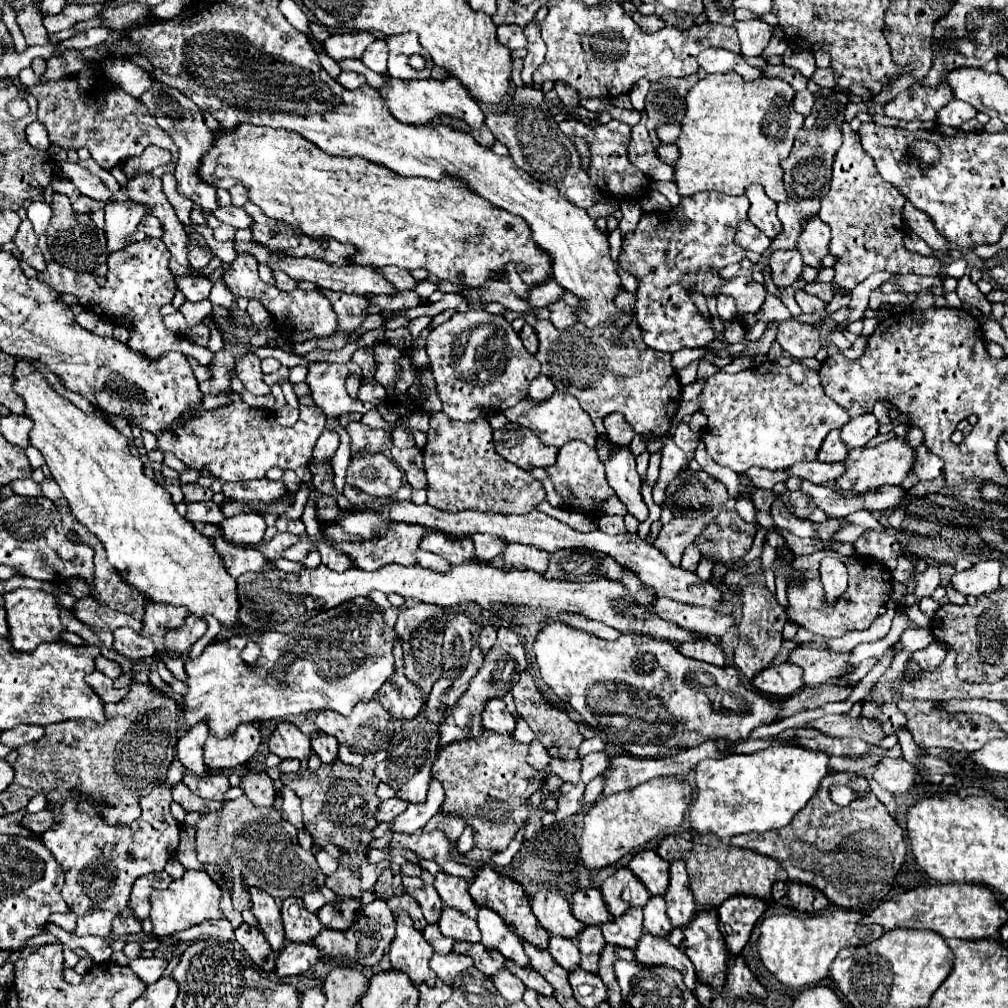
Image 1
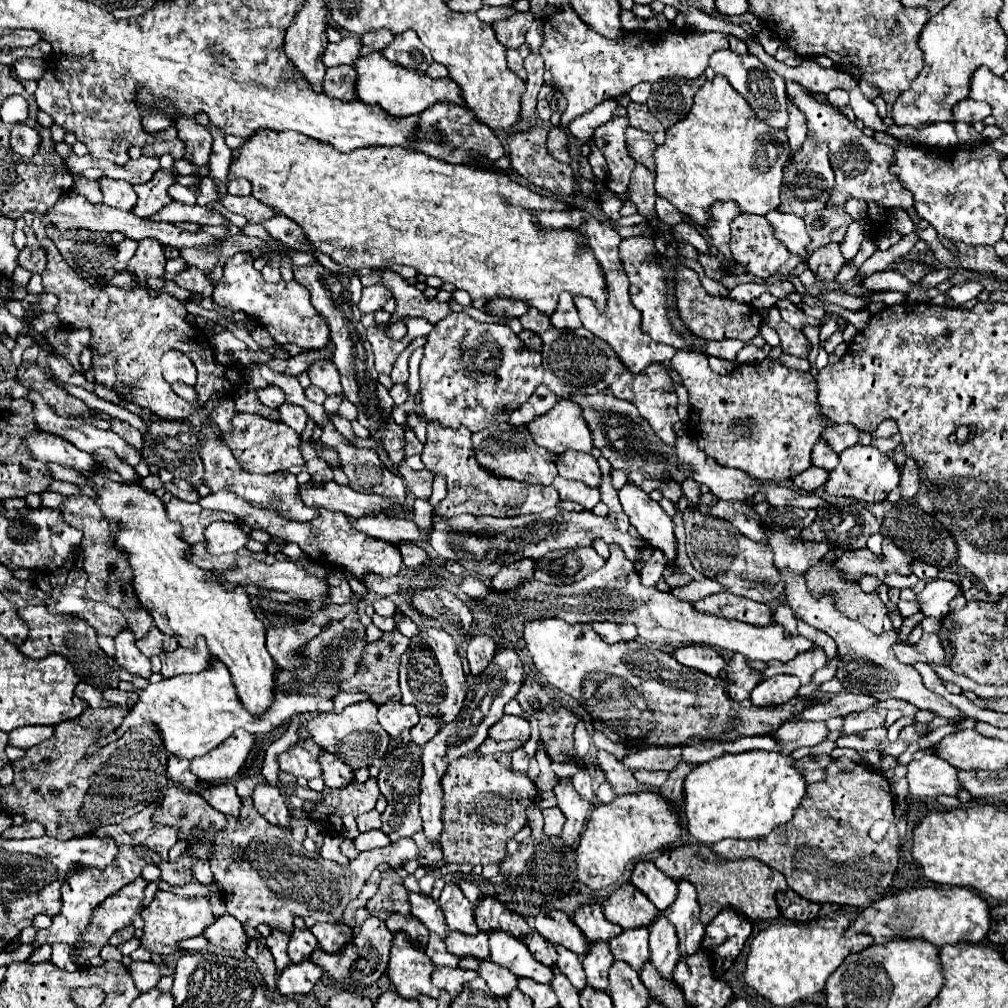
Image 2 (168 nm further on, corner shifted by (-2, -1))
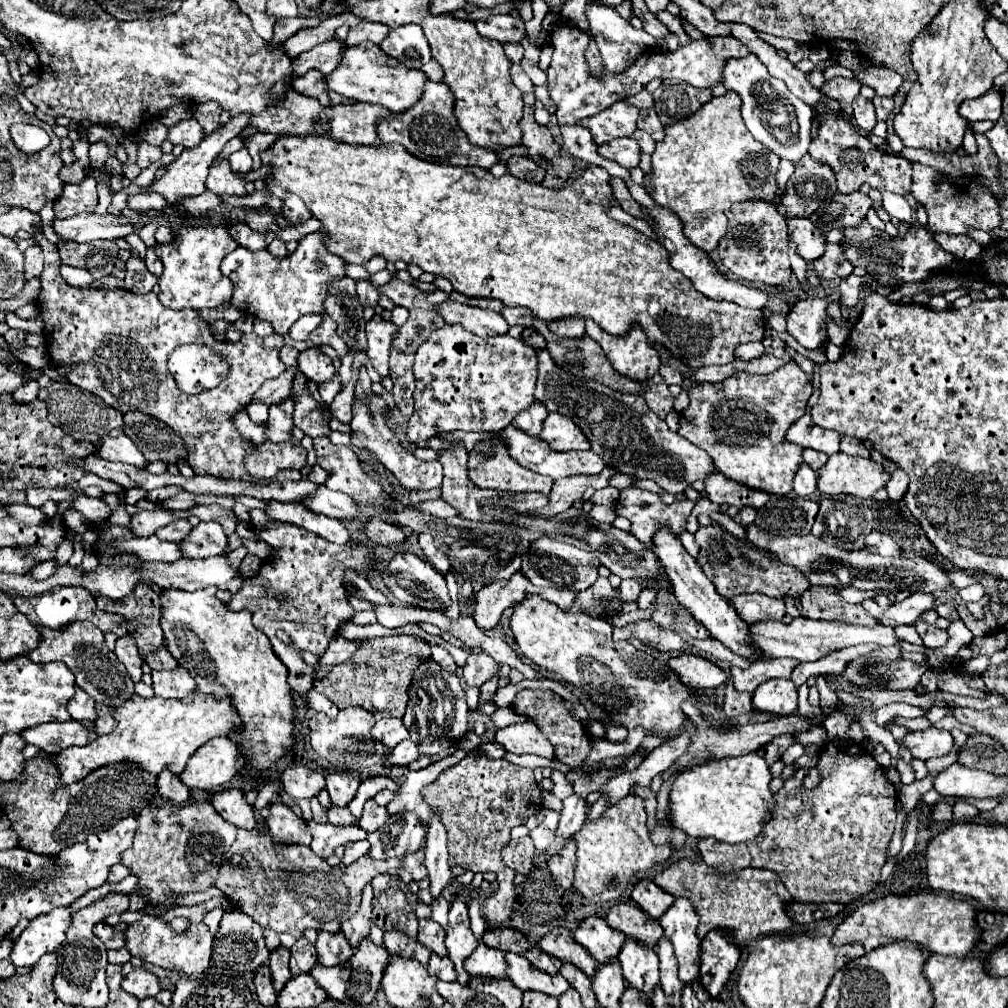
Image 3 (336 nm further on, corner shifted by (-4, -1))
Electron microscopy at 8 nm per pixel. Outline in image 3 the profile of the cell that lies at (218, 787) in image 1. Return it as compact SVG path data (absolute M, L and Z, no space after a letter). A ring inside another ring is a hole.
M222 790L222 792L214 792L210 796L210 802L214 806L214 810L228 820L230 824L238 826L238 828L254 828L256 826L256 818L252 812L252 806L246 802L244 794L240 790Z

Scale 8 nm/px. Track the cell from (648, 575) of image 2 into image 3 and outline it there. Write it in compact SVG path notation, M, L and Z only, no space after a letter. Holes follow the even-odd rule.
M632 578L622 580L622 584L620 584L620 598L624 602L634 602L640 596L642 590L644 590L644 584L642 582L636 582Z

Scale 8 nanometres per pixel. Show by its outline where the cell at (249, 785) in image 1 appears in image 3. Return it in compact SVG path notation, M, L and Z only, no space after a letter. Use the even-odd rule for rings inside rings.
M270 804L270 816L266 818L270 834L276 842L282 844L310 844L312 834L306 828L306 822L298 818L288 806L284 804Z

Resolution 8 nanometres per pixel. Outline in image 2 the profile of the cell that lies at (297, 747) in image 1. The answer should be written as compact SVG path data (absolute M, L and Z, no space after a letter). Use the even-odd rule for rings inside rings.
M298 744L292 746L288 752L284 752L280 758L278 758L278 764L280 764L280 770L282 772L290 772L294 774L296 778L306 778L306 780L312 780L316 776L322 774L320 770L320 764L316 758L312 758L304 748L300 748Z

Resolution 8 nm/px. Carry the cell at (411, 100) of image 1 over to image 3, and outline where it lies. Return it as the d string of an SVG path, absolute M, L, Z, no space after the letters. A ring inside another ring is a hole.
M364 42L364 46L354 46L346 48L342 64L326 76L326 84L330 90L352 98L356 102L370 102L370 104L380 104L386 106L388 110L400 114L410 110L416 102L420 102L420 92L424 90L424 84L428 78L420 70L406 68L404 64L396 62L396 58L388 58L380 50L380 46L372 42Z

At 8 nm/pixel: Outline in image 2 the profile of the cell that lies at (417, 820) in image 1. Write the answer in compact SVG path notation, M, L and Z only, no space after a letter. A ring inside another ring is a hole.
M370 830L370 832L364 832L364 834L354 838L354 848L358 852L384 848L386 844L390 844L390 842L386 842L386 834L382 834L382 830Z

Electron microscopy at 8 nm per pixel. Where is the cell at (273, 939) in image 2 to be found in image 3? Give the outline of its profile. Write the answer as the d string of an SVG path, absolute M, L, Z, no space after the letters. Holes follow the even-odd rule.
M280 946L276 950L270 952L270 970L272 970L272 984L274 990L280 992L282 986L292 978L290 968L288 968L288 960L290 960L290 950Z

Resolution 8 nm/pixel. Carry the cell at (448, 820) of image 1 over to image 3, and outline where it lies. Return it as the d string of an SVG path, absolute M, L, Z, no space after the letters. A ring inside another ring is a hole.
M416 850L416 854L408 854L404 858L404 870L412 874L414 880L422 880L426 878L426 866L424 866L424 850Z

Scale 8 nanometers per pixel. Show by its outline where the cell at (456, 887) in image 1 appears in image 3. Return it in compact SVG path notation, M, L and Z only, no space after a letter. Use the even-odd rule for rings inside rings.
M454 900L450 904L450 914L448 914L448 928L446 928L446 948L448 948L448 958L456 966L458 982L468 984L470 976L464 970L462 962L472 954L472 950L478 946L478 938L470 930L470 916L468 916L468 906L462 900Z

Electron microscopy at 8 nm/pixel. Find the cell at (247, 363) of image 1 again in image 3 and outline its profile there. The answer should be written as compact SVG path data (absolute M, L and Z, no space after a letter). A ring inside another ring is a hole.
M290 398L270 406L268 432L266 432L270 442L284 442L288 438L288 432L292 430L292 410L294 402Z

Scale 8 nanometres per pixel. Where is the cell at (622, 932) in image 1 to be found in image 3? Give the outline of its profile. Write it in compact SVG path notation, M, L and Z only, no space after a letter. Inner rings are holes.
M630 938L620 948L620 964L622 974L630 986L640 990L646 998L658 986L658 954L656 950L648 950L648 946L640 946L640 942L632 942Z

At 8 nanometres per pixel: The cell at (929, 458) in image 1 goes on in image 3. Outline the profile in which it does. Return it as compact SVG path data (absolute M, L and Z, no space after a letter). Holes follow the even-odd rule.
M904 470L892 472L892 478L888 480L886 490L894 502L900 502L904 498L904 494L908 492L908 474L904 474Z

